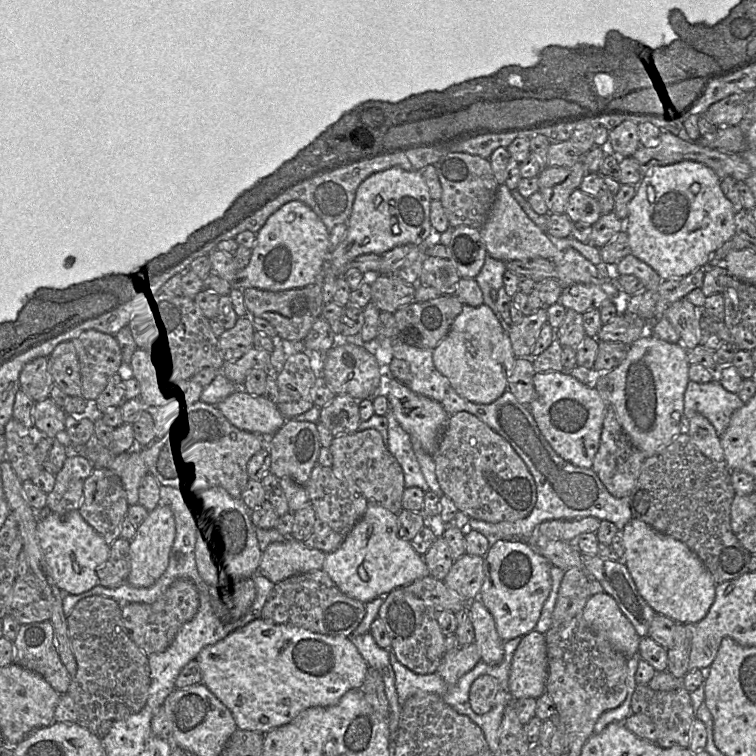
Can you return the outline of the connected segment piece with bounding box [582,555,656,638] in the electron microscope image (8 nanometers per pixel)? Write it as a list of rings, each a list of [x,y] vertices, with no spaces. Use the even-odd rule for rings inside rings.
[[[582,555],[583,568],[591,579],[598,581],[616,601],[637,634],[647,637],[655,611],[640,595],[627,567],[621,561],[599,556]]]

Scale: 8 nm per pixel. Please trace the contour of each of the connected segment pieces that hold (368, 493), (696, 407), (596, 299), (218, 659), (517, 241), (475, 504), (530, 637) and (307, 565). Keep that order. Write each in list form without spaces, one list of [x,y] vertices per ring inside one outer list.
[[[367,429],[334,437],[329,449],[333,457],[331,468],[338,478],[345,479],[350,485],[356,485],[368,502],[377,502],[396,515],[403,509],[403,470],[377,430]]]
[[[690,380],[684,394],[683,416],[690,419],[696,414],[703,415],[720,436],[732,414],[743,405],[738,395],[727,391],[719,381],[696,383]]]
[[[578,283],[564,287],[558,301],[565,309],[571,309],[580,314],[590,309],[600,309],[607,302],[611,302],[610,296],[601,286],[591,283]]]
[[[263,619],[204,647],[195,660],[201,669],[201,683],[232,712],[237,728],[263,734],[289,723],[307,708],[336,705],[349,690],[361,688],[369,668],[348,637],[318,634]]]
[[[505,184],[498,186],[489,216],[479,231],[488,255],[503,262],[534,258],[553,259],[559,251],[548,235],[530,220]]]
[[[461,411],[449,417],[432,459],[443,494],[469,518],[489,523],[514,522],[527,517],[535,506],[536,485],[526,464],[509,442],[471,413]]]
[[[531,631],[522,637],[511,662],[509,692],[514,699],[539,698],[546,693],[548,658],[545,634]]]
[[[295,539],[273,542],[262,552],[260,575],[277,584],[298,574],[322,570],[326,554]]]

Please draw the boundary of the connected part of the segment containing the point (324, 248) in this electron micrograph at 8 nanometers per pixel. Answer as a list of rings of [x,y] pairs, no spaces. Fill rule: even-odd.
[[[290,201],[273,213],[257,233],[249,264],[230,282],[232,289],[257,288],[283,291],[303,288],[315,280],[329,260],[330,231],[314,211],[301,201]]]

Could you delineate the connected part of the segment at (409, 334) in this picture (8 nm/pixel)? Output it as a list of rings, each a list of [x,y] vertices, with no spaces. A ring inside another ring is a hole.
[[[441,294],[428,301],[403,306],[393,313],[397,325],[394,341],[433,350],[447,335],[462,308],[455,294]]]

